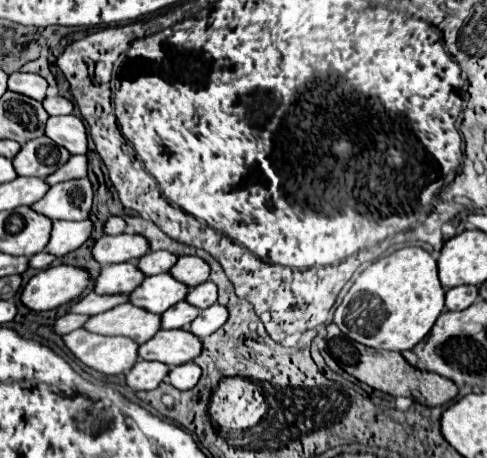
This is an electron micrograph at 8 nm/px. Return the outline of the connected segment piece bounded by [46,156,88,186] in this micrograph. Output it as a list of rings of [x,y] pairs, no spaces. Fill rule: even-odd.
[[[70,156],[70,160],[58,168],[54,174],[46,178],[48,186],[54,186],[56,182],[66,182],[66,180],[76,180],[76,178],[86,178],[88,166],[86,166],[86,156]]]

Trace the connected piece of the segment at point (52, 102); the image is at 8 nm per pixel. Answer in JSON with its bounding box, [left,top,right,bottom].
[42,96,72,116]

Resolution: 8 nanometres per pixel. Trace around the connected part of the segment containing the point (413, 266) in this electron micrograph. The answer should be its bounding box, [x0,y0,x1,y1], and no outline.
[334,246,444,352]

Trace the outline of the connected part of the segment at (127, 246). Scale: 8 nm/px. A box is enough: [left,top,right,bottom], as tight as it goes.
[92,234,148,264]

